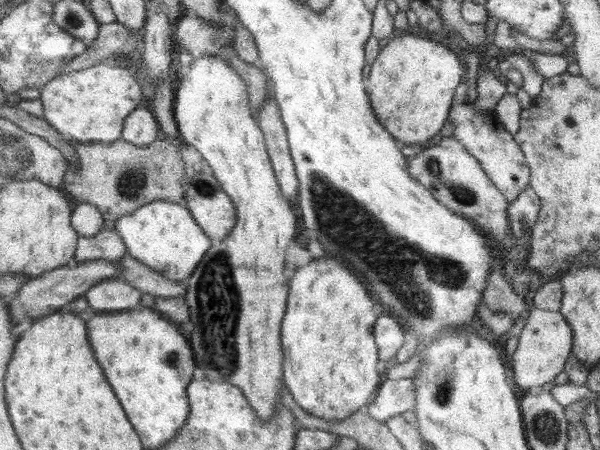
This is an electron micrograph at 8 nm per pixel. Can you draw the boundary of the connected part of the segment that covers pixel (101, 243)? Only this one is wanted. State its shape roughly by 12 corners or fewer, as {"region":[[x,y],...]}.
{"region":[[115,229],[77,239],[73,262],[118,261],[127,247]]}

